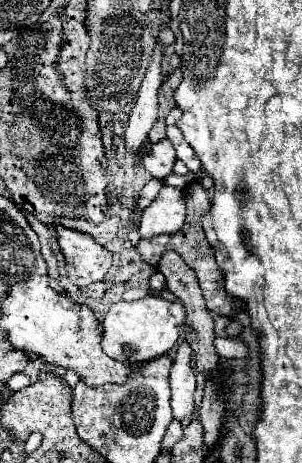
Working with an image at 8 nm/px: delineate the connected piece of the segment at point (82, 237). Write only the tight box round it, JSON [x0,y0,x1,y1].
[54,225,112,287]

